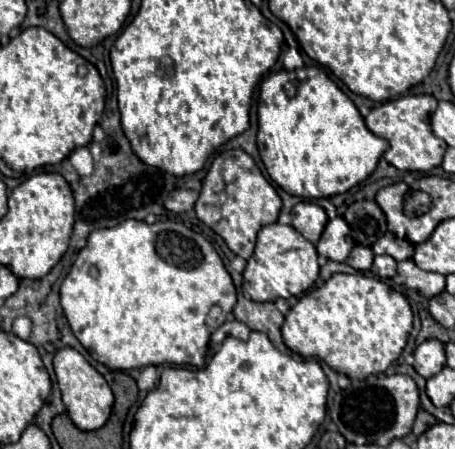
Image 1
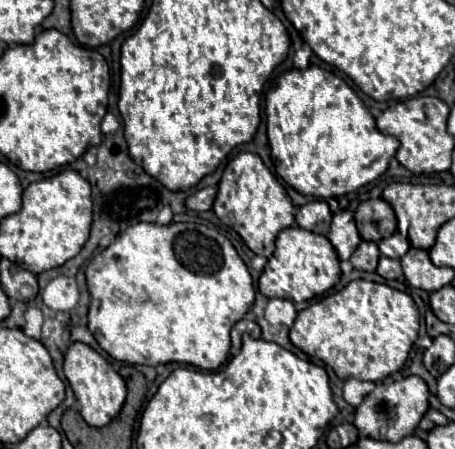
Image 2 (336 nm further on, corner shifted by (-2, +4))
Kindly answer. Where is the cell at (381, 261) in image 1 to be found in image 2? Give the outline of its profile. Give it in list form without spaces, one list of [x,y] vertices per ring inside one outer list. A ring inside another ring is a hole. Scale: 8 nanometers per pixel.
[[[387,256],[379,258],[379,266],[377,266],[377,274],[383,276],[385,280],[393,280],[393,278],[401,278],[401,264],[399,260],[391,260]]]

